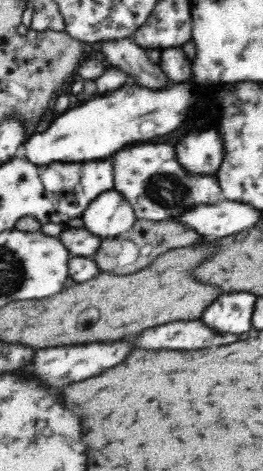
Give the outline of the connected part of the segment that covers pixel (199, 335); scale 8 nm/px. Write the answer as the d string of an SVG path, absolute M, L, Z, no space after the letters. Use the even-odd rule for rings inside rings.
M200 320L194 322L172 322L164 324L152 330L142 332L136 338L138 348L148 348L148 350L160 350L160 348L170 348L170 350L200 350L208 346L226 346L240 340L234 334L218 334L210 330Z

